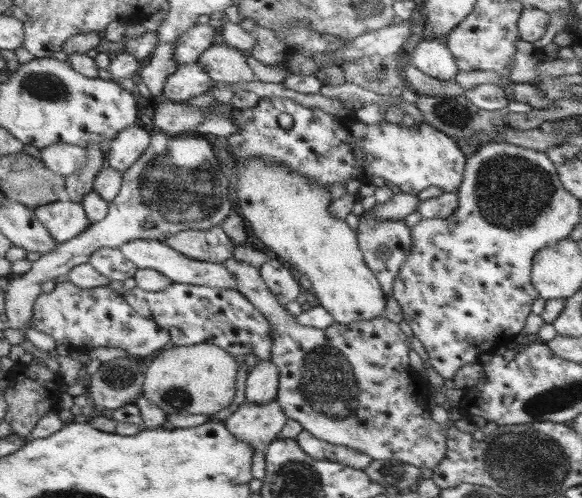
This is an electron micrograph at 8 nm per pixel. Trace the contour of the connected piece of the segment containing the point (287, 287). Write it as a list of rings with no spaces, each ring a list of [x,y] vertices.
[[[274,256],[260,269],[270,290],[284,307],[298,300],[300,293],[305,292],[300,286],[300,281],[296,280],[296,276],[290,272],[290,265],[278,261]]]

